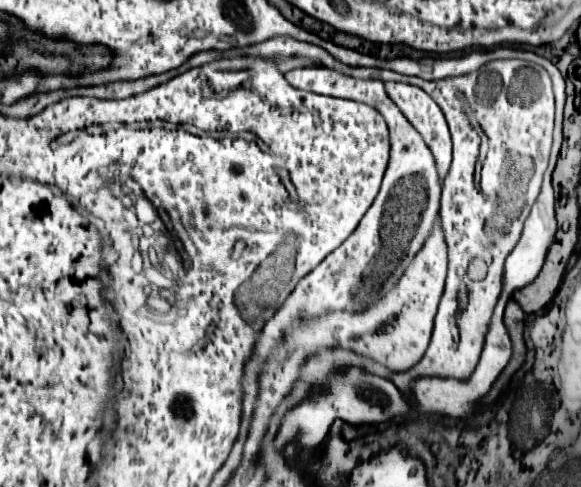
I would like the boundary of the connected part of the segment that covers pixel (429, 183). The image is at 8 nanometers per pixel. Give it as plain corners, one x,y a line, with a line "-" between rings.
296,68
286,72
286,80
298,90
310,90
314,94
348,98
374,106
386,118
392,148
382,188
374,204
360,220
358,228
340,244
340,248
328,254
306,278
300,280
286,304
276,312
270,322
266,322
242,377
243,413
240,432
246,438
258,394
258,372
262,364
268,362
274,348
284,340
284,334
296,322
316,318
320,316
320,312
362,312
380,296
388,294
394,288
396,280
400,280
400,276
404,274
404,268
408,268
412,256
416,256
416,252
420,252
420,248
424,246
424,240
428,240
440,208
440,176
436,172
436,160
432,160
432,152
422,136
416,132
416,128
412,128
400,108
396,108
396,104
390,100
384,82
356,80
328,68

